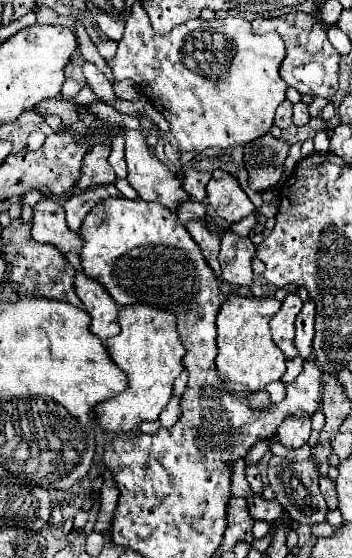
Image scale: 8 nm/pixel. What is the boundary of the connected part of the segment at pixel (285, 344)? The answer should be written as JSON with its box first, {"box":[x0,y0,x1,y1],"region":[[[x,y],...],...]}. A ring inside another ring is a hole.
{"box":[270,294,302,358],"region":[[[286,294],[284,302],[282,302],[282,308],[270,320],[272,340],[284,352],[286,358],[298,356],[298,352],[294,348],[294,320],[296,320],[300,310],[302,310],[300,296],[298,294]]]}

